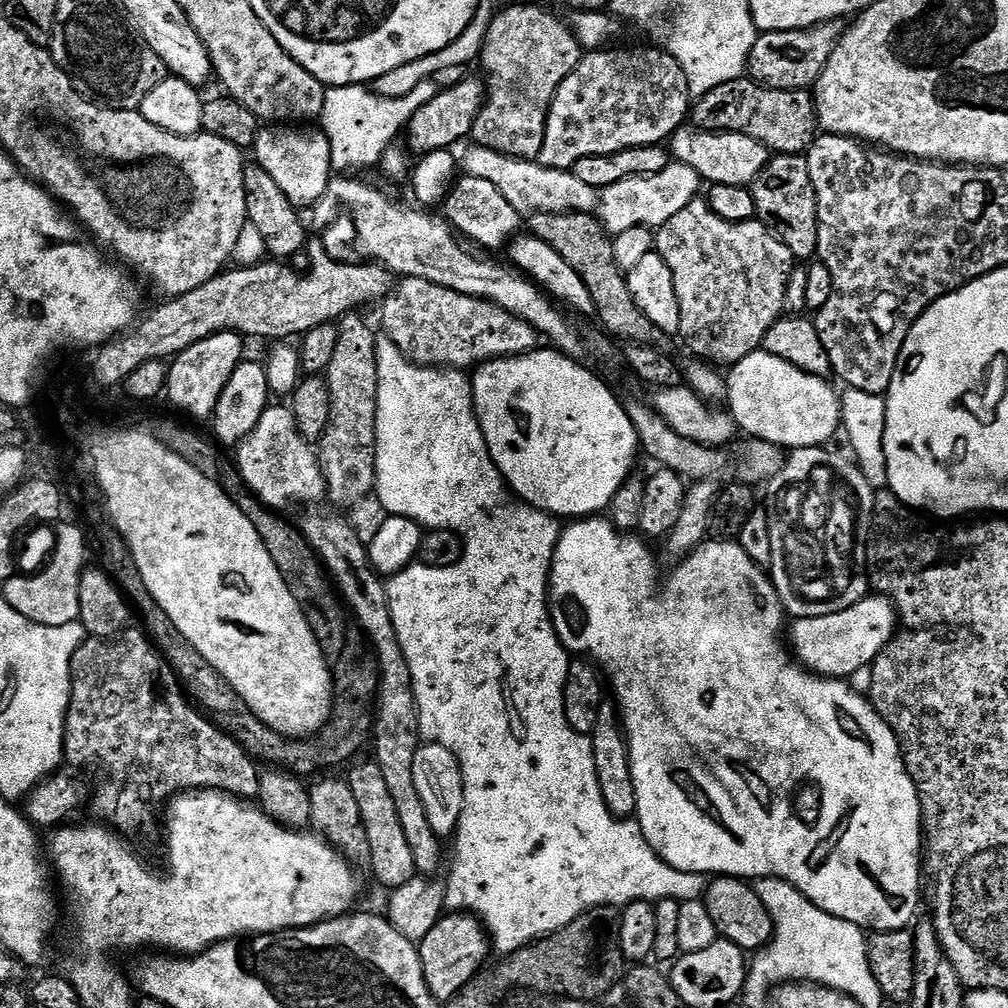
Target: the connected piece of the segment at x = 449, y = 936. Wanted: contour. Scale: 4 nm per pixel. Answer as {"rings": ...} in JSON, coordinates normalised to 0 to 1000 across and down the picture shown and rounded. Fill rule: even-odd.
{"rings":[[[445,906],[438,909],[415,939],[420,968],[437,997],[448,992],[465,973],[475,967],[484,944],[488,942],[483,922],[467,906]]]}

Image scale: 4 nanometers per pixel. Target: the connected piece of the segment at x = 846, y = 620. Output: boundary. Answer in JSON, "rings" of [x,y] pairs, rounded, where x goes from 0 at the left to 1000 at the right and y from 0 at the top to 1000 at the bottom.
{"rings":[[[861,589],[850,599],[842,603],[830,602],[829,606],[823,609],[815,609],[812,613],[793,613],[790,620],[784,623],[784,643],[789,654],[803,667],[809,667],[812,671],[823,671],[827,675],[844,673],[847,665],[855,665],[862,662],[869,650],[882,639],[891,626],[891,608],[888,599],[880,591],[872,589]]]}

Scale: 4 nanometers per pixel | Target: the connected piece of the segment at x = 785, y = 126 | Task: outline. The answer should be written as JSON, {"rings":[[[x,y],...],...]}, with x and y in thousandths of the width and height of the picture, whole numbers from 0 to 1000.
{"rings":[[[745,77],[716,81],[686,104],[685,119],[696,131],[740,133],[762,146],[763,152],[793,155],[801,152],[812,134],[810,100],[805,90],[772,89]]]}

